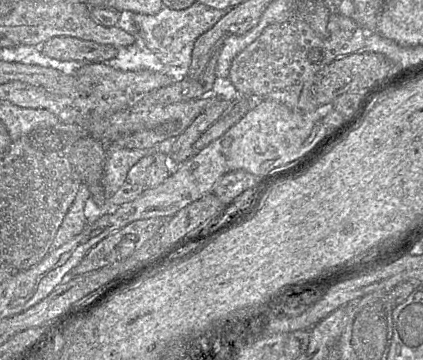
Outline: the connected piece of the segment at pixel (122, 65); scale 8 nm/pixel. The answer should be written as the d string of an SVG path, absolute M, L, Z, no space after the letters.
M137 39L130 46L118 48L116 56L107 64L111 68L123 72L153 71L162 73L173 78L175 82L181 81L187 73L187 69L162 64L142 41Z

